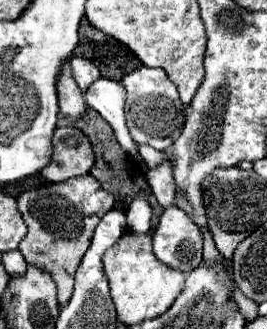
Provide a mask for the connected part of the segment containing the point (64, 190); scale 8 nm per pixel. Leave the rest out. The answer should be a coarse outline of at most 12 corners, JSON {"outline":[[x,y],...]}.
{"outline":[[92,175],[24,191],[18,249],[58,303],[114,197]]}

